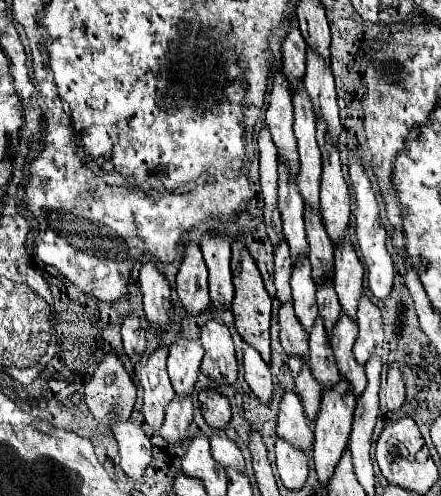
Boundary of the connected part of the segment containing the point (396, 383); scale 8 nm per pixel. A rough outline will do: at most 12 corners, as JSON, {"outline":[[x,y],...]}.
{"outline":[[401,370],[387,372],[385,386],[387,410],[399,410],[403,404]]}

